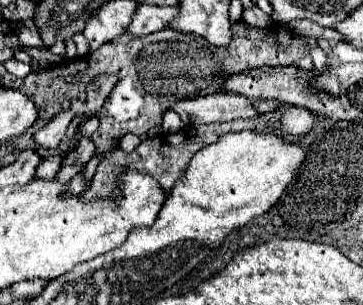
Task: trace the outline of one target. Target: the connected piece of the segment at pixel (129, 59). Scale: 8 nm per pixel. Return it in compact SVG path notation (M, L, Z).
M239 20L233 24L231 32L233 40L227 48L213 46L197 34L165 28L143 38L125 34L91 52L91 62L105 64L105 72L111 72L119 78L101 114L97 114L101 122L93 134L97 154L107 154L113 150L117 140L127 132L145 134L153 126L159 126L163 122L163 112L169 110L175 102L219 92L231 74L239 74L257 66L295 64L307 56L309 50L317 48L317 38L303 38L293 34L279 22L273 22L267 28L253 28Z

